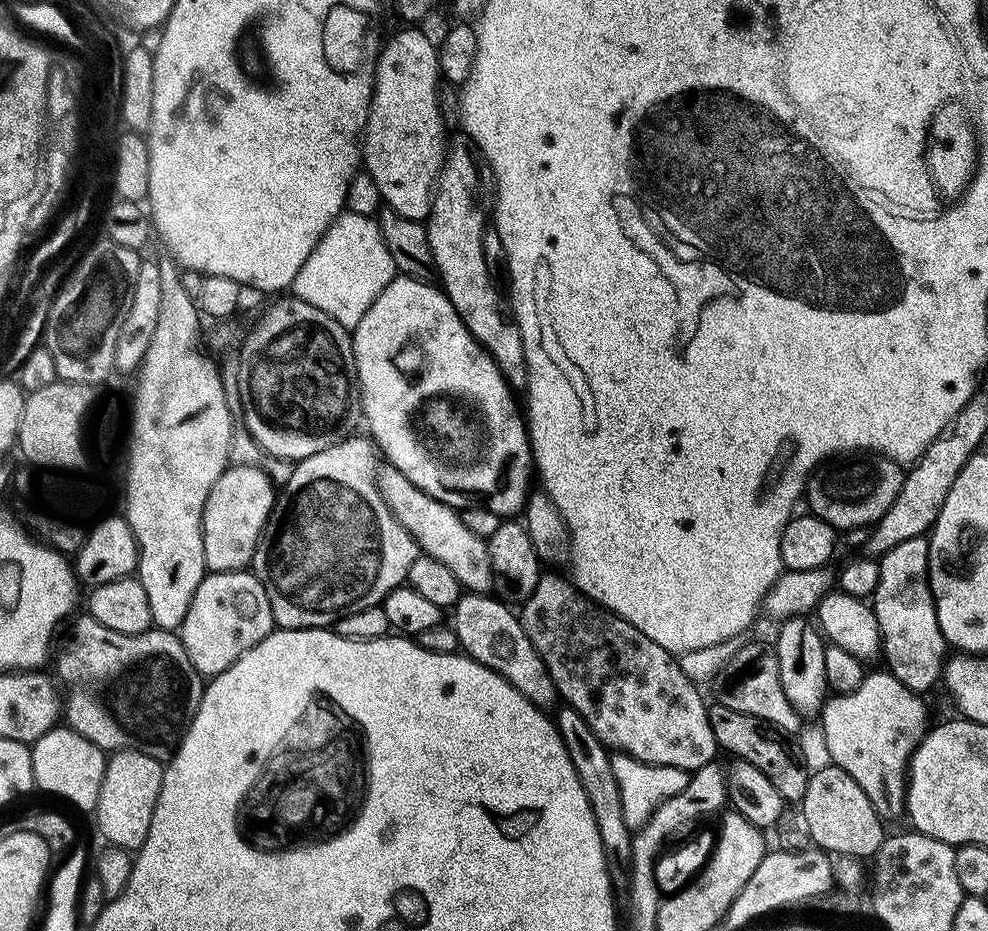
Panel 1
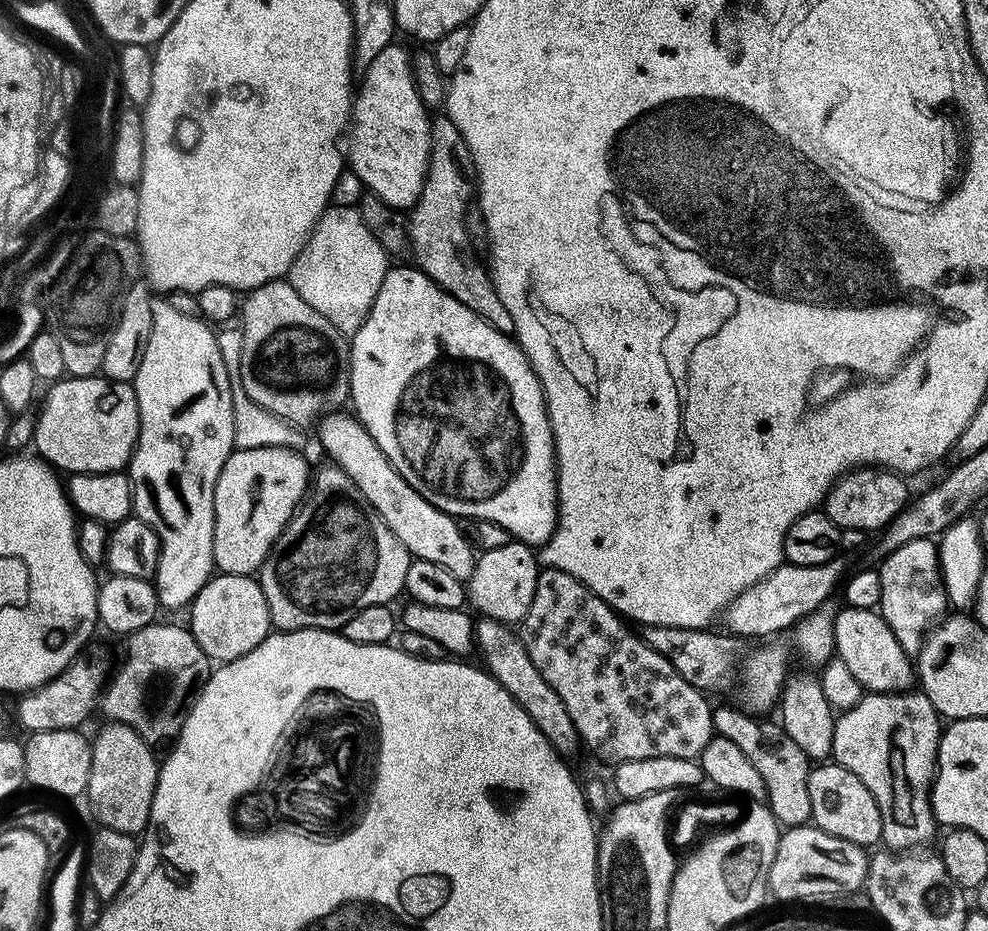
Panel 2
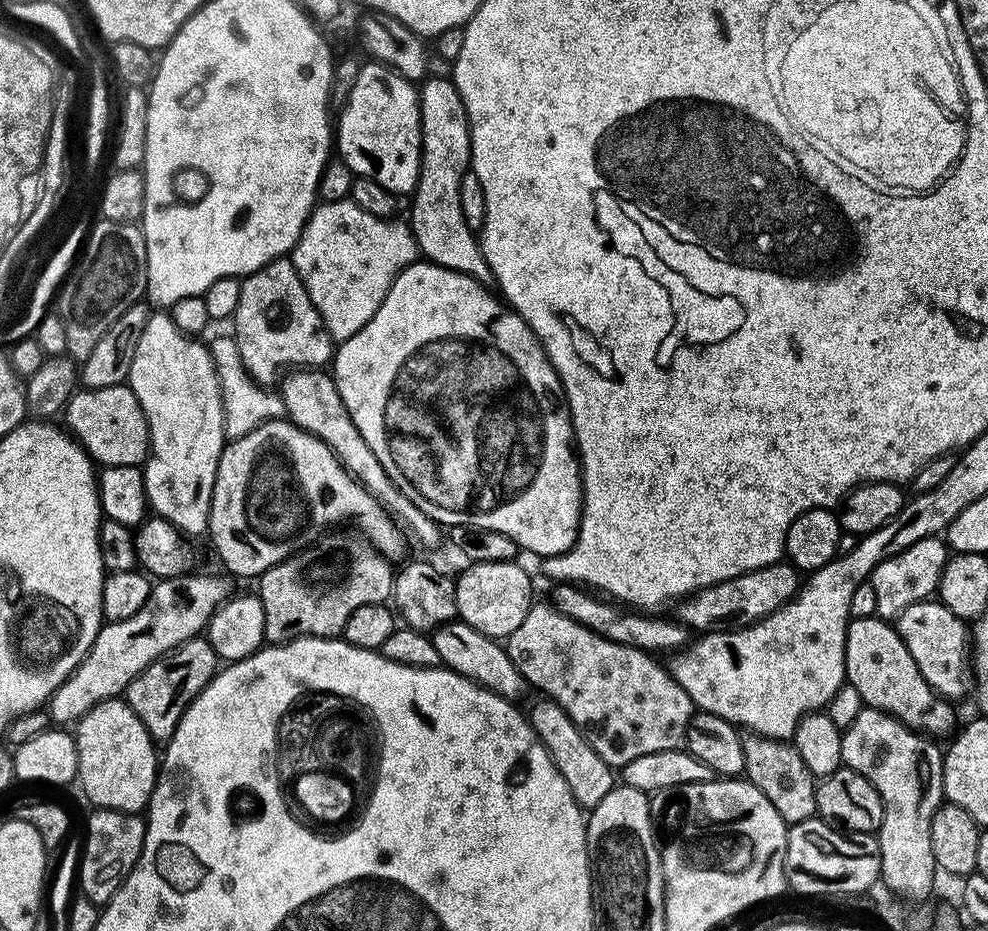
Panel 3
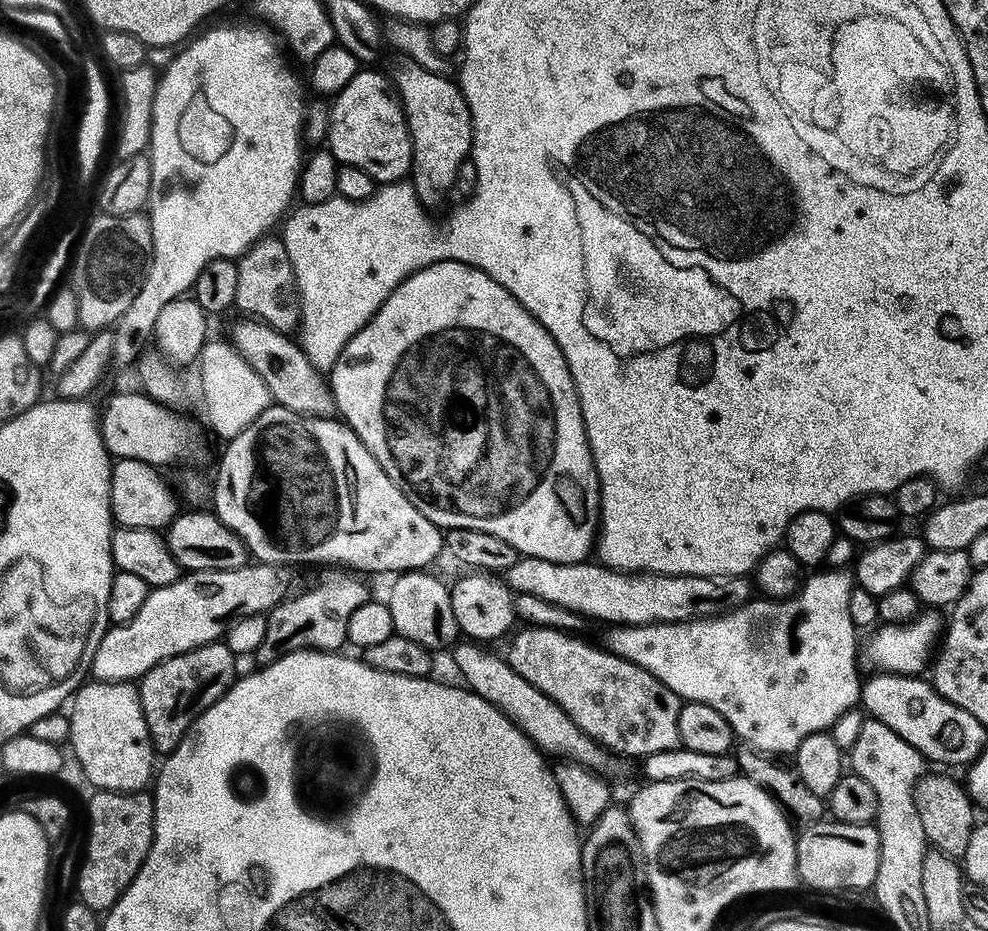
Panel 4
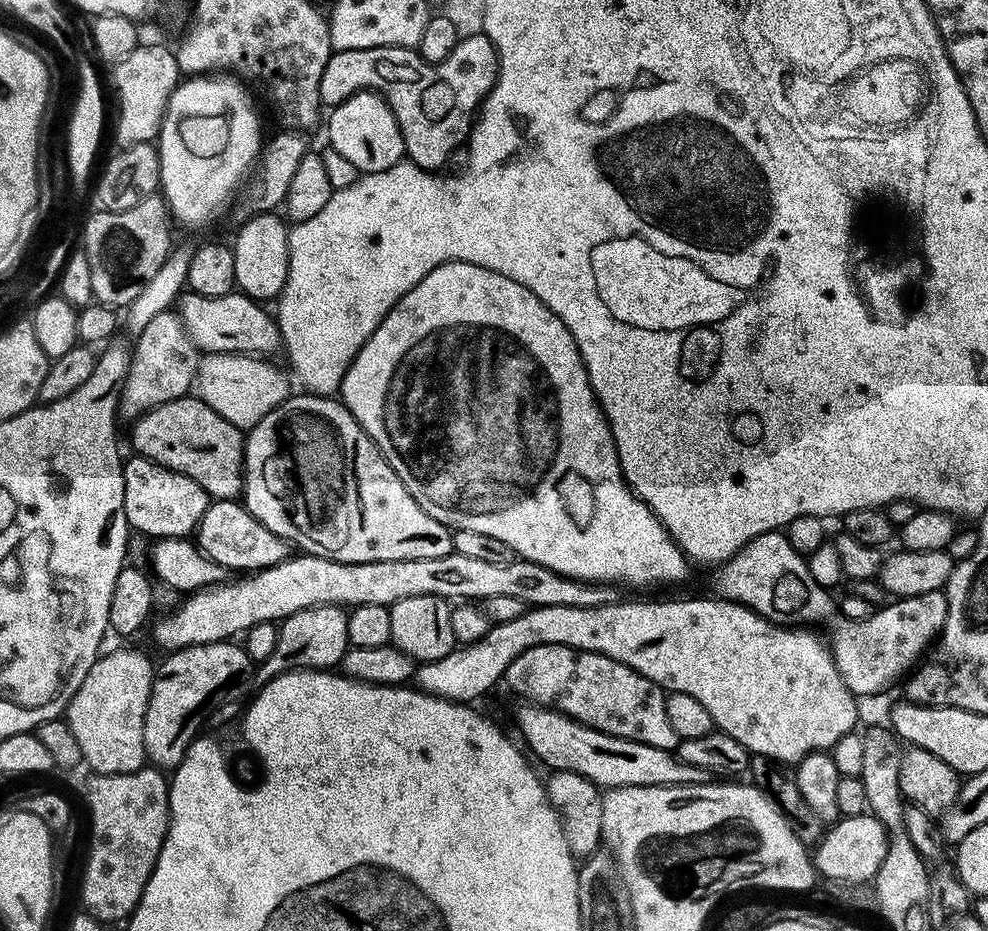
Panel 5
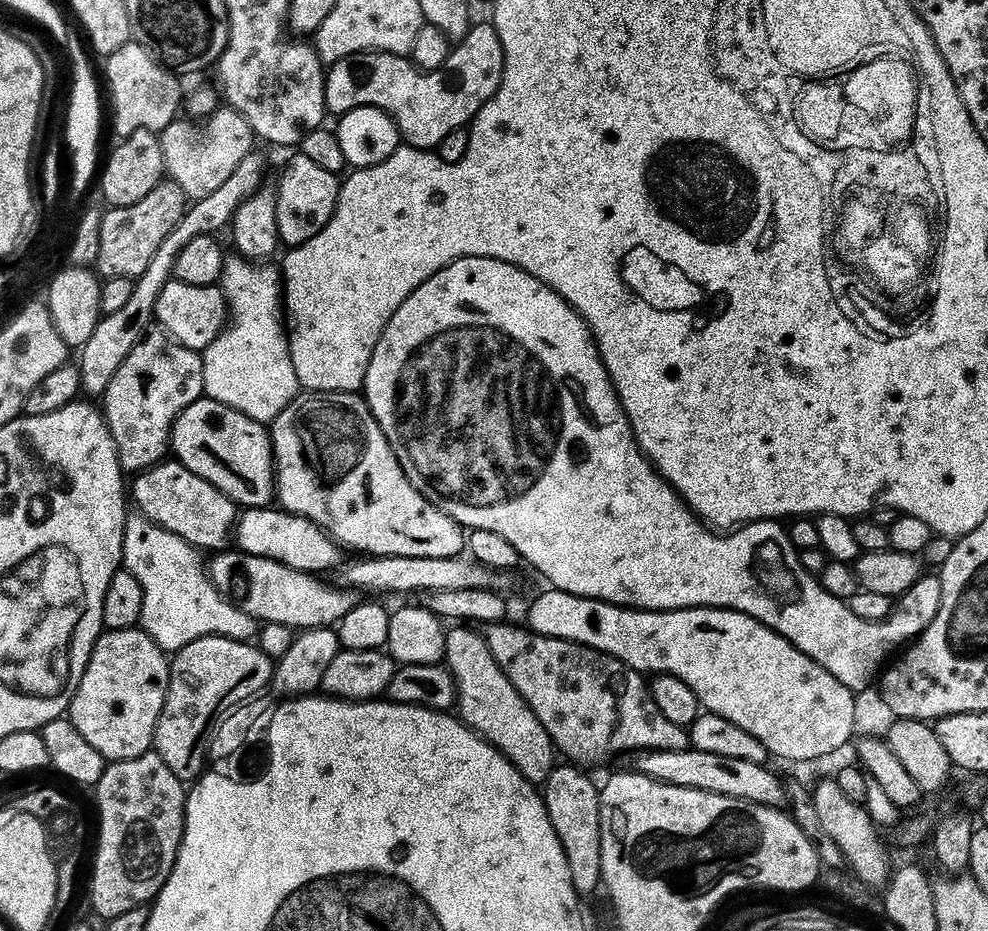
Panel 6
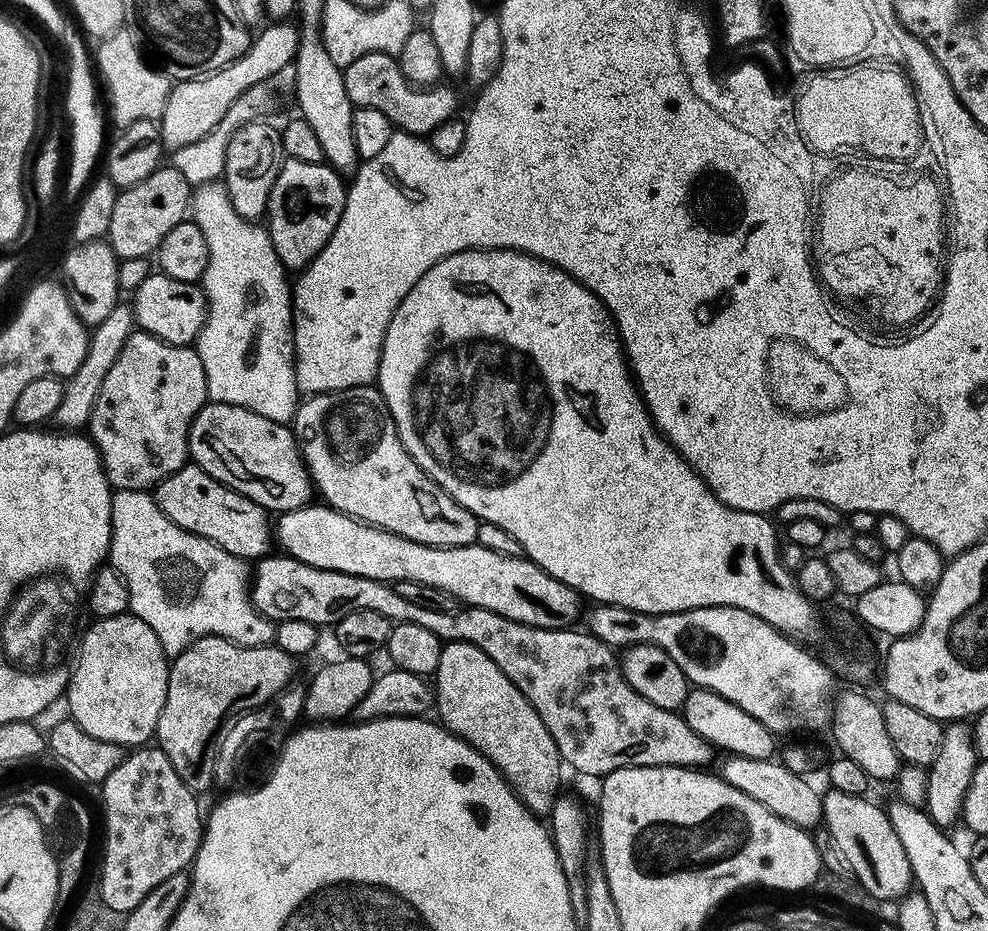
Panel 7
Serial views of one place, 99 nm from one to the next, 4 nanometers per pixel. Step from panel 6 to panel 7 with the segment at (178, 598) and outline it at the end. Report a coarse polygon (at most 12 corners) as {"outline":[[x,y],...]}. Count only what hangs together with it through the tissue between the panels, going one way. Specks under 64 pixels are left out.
{"outline":[[113,493],[109,567],[175,658],[204,636],[247,648],[275,623],[245,561]]}

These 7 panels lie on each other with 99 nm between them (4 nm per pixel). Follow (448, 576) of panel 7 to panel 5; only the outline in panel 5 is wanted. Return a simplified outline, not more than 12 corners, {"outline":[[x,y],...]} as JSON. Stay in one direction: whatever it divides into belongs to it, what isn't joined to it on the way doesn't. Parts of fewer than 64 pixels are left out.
{"outline":[[212,500],[201,552],[238,574],[281,564],[289,541],[236,500]]}

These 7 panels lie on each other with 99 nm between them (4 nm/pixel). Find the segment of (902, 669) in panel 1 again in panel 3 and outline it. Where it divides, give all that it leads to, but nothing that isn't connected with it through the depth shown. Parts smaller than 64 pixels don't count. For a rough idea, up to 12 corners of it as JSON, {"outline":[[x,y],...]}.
{"outline":[[940,536],[878,562],[875,615],[892,622],[935,597],[949,555]]}

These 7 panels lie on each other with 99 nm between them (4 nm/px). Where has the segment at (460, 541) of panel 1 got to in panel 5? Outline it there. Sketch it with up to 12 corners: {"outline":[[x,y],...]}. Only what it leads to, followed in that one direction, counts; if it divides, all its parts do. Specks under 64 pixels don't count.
{"outline":[[188,290],[178,311],[201,353],[268,358],[275,315],[239,290]]}

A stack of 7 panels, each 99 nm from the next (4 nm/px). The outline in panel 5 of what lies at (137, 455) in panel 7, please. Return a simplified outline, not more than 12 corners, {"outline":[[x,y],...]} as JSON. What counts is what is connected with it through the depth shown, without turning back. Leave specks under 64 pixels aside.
{"outline":[[179,311],[135,337],[119,415],[189,395],[202,353]]}

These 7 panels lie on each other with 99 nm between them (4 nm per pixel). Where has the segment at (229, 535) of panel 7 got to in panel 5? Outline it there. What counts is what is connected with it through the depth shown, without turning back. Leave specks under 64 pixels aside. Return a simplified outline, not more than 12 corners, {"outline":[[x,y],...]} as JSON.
{"outline":[[129,455],[129,529],[188,538],[210,497],[181,472]]}

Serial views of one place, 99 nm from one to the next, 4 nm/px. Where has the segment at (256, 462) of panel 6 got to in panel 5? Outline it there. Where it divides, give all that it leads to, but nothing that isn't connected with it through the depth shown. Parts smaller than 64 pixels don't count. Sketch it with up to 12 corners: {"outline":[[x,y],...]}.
{"outline":[[199,395],[145,412],[135,455],[241,493],[245,435]]}

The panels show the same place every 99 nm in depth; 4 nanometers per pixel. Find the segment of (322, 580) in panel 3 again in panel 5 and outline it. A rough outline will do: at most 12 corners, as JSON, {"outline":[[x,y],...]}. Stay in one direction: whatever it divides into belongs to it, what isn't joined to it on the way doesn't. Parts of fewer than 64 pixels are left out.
{"outline":[[339,604],[279,621],[257,685],[302,668],[332,670],[348,653]]}

